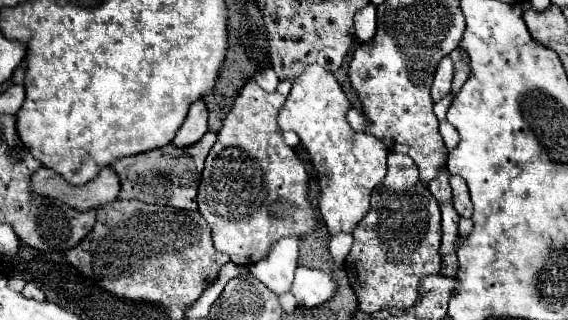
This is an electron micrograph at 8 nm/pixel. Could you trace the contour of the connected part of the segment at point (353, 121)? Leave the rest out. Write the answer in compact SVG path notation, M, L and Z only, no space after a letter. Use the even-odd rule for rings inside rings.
M349 109L349 111L347 111L347 121L349 121L349 125L351 125L353 129L357 129L357 131L365 131L365 127L367 127L367 117L365 117L365 113L361 113L359 109Z

